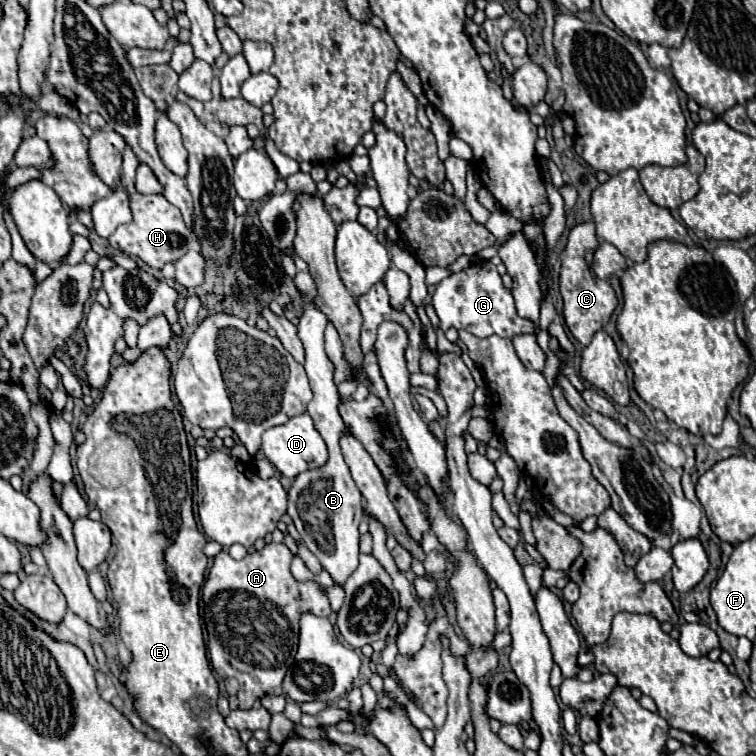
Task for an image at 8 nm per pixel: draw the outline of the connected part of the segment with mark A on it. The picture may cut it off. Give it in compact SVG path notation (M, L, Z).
M270 543L262 551L254 551L240 561L232 559L228 553L222 551L214 557L212 569L202 587L210 663L216 675L238 679L240 709L252 709L254 701L264 695L282 695L282 679L288 667L294 663L296 655L300 615L302 613L314 613L320 617L330 615L330 605L324 593L320 593L320 583L316 581L298 583L290 573L290 563L292 563L292 553L282 543Z

